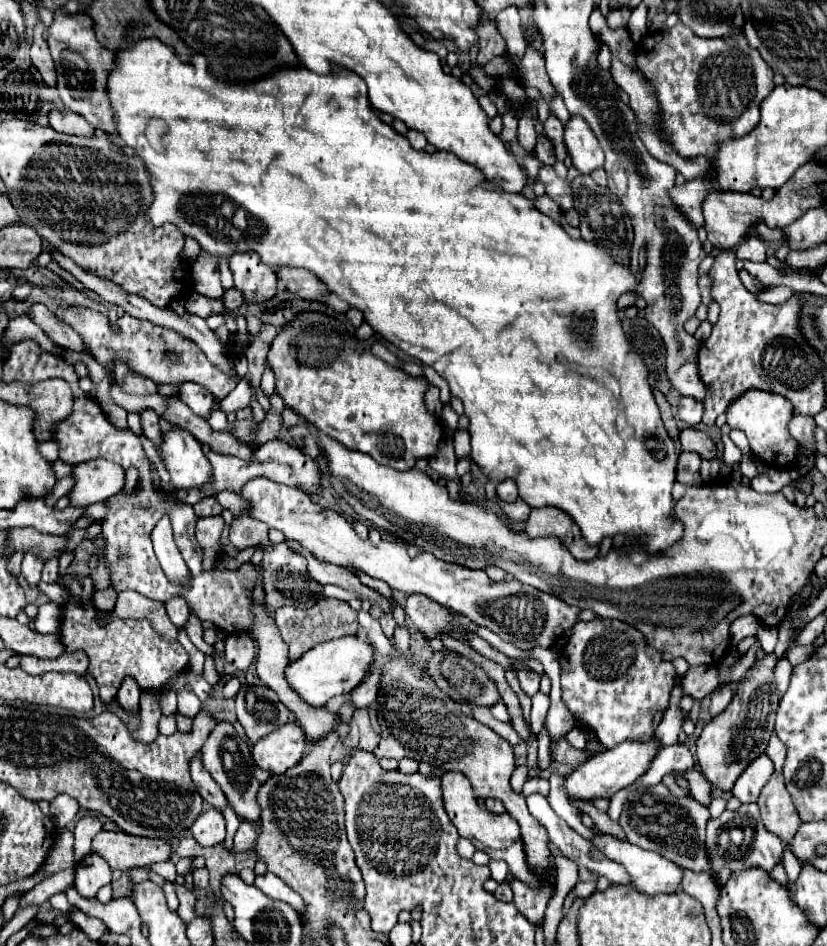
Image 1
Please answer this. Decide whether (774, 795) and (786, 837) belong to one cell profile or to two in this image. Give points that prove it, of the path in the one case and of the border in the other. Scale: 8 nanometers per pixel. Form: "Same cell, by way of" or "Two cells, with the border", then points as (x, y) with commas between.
Same cell, by way of (772, 819)

